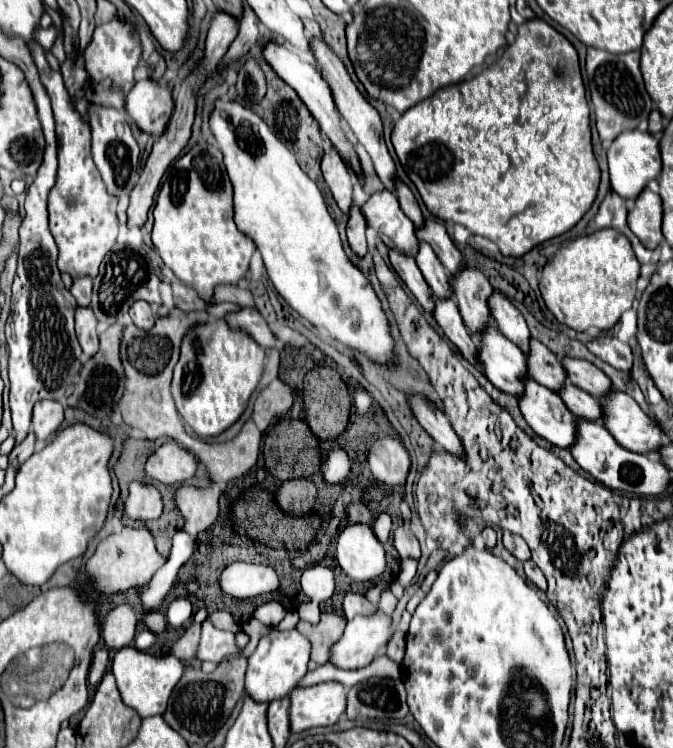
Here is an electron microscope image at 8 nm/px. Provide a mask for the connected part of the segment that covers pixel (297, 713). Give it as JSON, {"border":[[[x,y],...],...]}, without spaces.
{"border":[[[339,682],[295,688],[289,696],[291,732],[303,732],[315,726],[333,726],[345,710],[345,692],[345,686]]]}

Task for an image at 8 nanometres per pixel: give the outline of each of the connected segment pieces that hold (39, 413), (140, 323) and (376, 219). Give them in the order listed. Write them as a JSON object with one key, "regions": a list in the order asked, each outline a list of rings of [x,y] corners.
{"regions":[[[[41,400],[33,408],[33,432],[39,442],[45,442],[51,434],[57,432],[57,428],[63,422],[63,406],[55,400]]],[[[137,300],[131,308],[129,308],[129,314],[131,314],[131,320],[133,320],[133,324],[137,326],[137,328],[141,328],[141,330],[151,330],[153,328],[153,324],[155,324],[155,314],[153,314],[153,308],[147,304],[147,302],[143,302],[143,300]]],[[[387,190],[373,194],[361,210],[367,224],[381,232],[381,238],[387,244],[387,248],[405,256],[417,254],[419,240],[415,236],[415,226],[401,212],[395,194],[389,194]]]]}

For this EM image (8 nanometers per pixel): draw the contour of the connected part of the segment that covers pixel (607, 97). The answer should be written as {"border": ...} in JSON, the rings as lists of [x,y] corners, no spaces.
{"border":[[[589,48],[587,78],[589,78],[589,92],[591,92],[591,102],[595,110],[595,126],[601,140],[615,140],[621,132],[639,128],[647,120],[649,112],[653,110],[653,102],[645,92],[641,70],[639,70],[639,52],[621,54],[621,72],[619,72],[617,54]]]}

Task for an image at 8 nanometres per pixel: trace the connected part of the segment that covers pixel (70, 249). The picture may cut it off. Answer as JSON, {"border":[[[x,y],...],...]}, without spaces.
{"border":[[[37,44],[31,46],[33,60],[39,68],[41,82],[51,98],[55,124],[57,124],[57,144],[59,144],[59,170],[57,182],[49,192],[49,230],[59,248],[59,270],[69,274],[73,280],[99,274],[99,264],[105,254],[117,242],[117,196],[107,192],[107,186],[93,164],[91,158],[91,130],[87,120],[73,108],[73,100],[63,86],[61,72],[49,68],[45,60],[45,50]]]}

